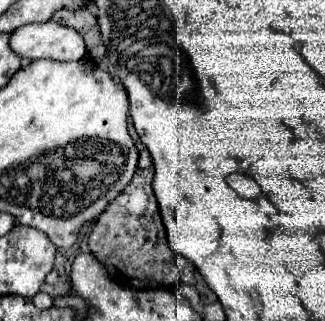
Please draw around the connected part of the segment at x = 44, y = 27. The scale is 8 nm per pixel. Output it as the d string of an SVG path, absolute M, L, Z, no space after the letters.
M52 20L44 24L36 22L20 26L16 32L12 32L10 46L16 54L30 60L82 60L86 56L84 40L80 40L80 34Z

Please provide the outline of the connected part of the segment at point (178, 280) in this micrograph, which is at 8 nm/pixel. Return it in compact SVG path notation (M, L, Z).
M154 166L138 168L134 180L98 218L88 246L90 252L106 266L110 278L126 288L172 288L172 284L196 284L196 268L184 256L172 252L158 202L152 190Z

